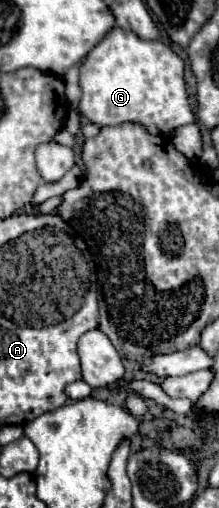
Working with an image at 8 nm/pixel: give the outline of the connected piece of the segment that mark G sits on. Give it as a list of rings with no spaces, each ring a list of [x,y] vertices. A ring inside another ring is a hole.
[[[112,28],[110,34],[98,44],[80,66],[80,106],[78,112],[96,126],[120,126],[124,122],[140,122],[150,134],[172,134],[178,126],[194,122],[192,108],[188,104],[188,92],[184,82],[182,58],[162,42],[146,42],[136,34]]]

